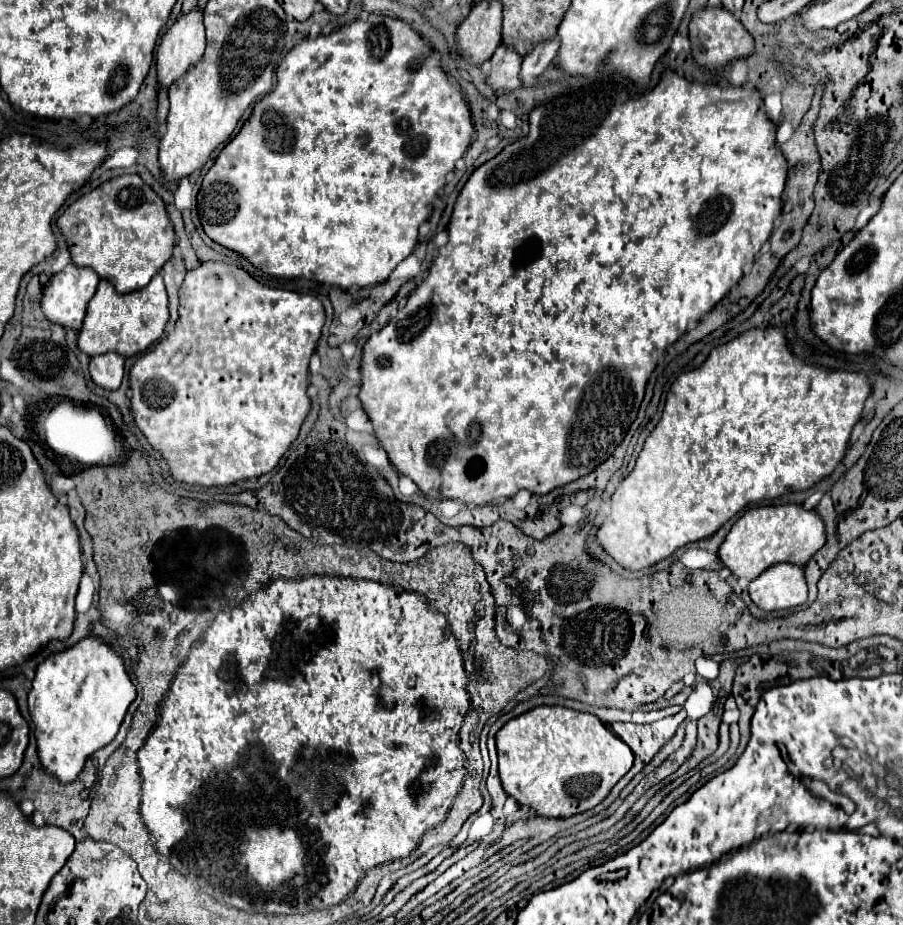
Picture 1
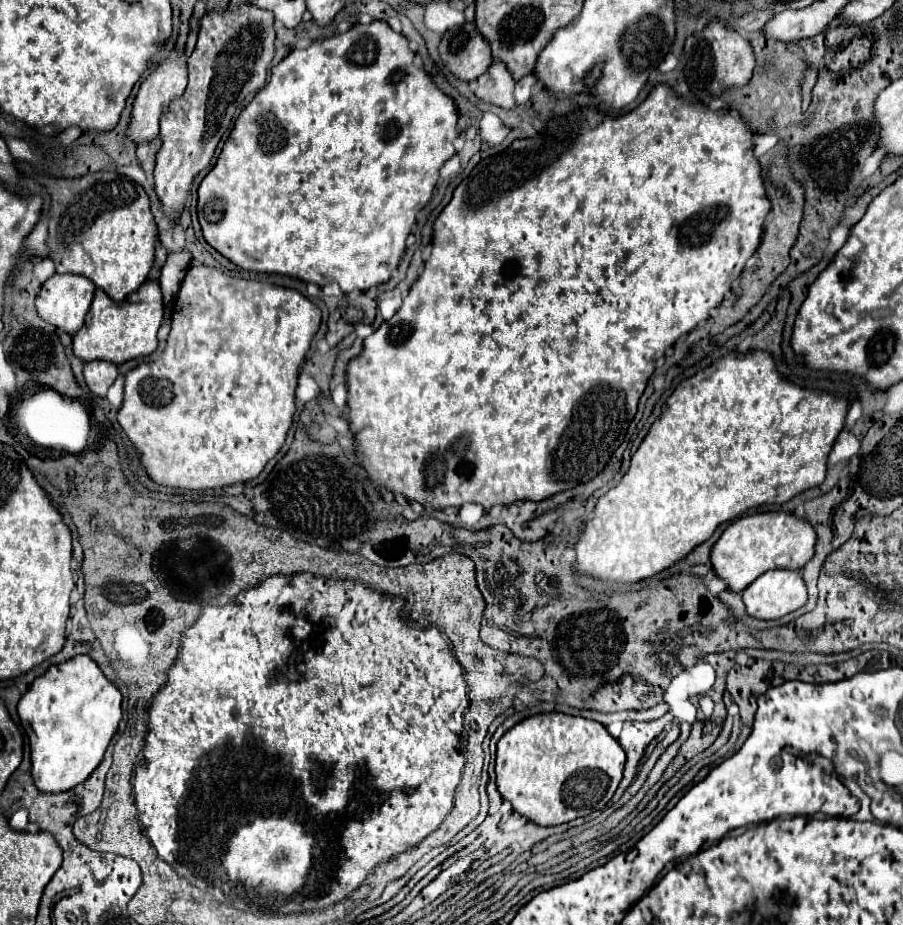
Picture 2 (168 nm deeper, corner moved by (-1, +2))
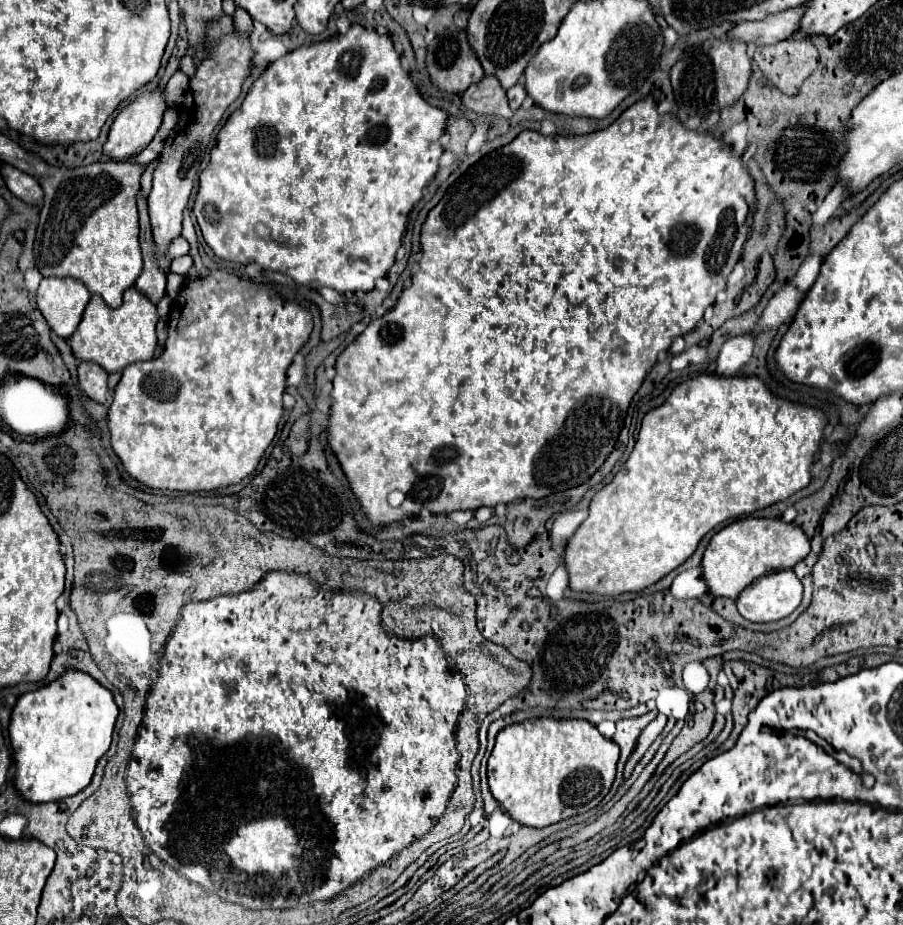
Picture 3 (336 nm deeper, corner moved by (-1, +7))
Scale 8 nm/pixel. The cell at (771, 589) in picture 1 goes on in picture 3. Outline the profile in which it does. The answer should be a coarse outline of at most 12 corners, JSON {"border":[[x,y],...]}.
{"border":[[794,571],[752,581],[736,599],[744,619],[770,623],[802,601]]}

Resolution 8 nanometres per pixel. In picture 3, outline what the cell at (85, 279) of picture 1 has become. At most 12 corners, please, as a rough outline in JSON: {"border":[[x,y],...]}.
{"border":[[70,277],[42,279],[36,305],[62,339],[76,331],[90,291]]}

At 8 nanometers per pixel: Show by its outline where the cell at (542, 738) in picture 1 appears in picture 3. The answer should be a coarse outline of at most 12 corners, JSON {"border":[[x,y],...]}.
{"border":[[584,719],[504,727],[492,797],[540,829],[596,807],[618,745]]}

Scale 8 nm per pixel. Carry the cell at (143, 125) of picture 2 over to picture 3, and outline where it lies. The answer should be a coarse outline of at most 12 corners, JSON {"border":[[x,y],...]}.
{"border":[[162,91],[134,99],[114,119],[102,153],[136,157],[168,109]]}

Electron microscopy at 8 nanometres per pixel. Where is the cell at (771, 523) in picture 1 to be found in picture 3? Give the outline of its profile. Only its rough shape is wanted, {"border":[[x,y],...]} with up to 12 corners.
{"border":[[738,519],[702,557],[712,597],[792,569],[808,537],[780,519]]}

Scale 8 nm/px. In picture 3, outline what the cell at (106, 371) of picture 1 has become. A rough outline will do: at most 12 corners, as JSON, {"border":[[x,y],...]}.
{"border":[[98,363],[78,365],[78,385],[106,403],[108,373]]}

